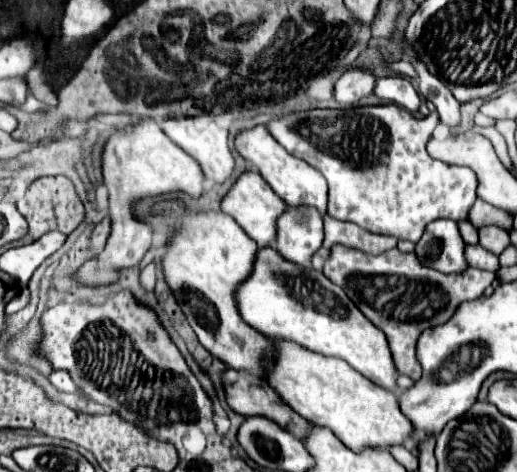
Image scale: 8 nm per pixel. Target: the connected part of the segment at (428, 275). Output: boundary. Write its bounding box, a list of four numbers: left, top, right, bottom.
[323,246,495,390]

